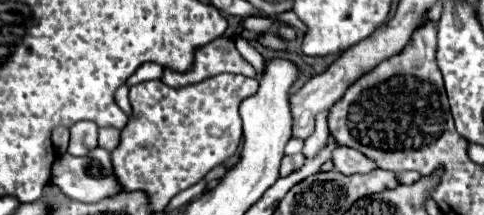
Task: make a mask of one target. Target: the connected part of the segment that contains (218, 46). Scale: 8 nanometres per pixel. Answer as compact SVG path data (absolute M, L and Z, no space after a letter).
M220 36L218 40L212 40L206 46L196 48L194 62L188 72L172 72L172 68L164 68L162 80L168 86L186 86L190 82L200 82L220 72L236 72L248 78L256 76L252 64L248 64L236 50L234 38L228 36Z

